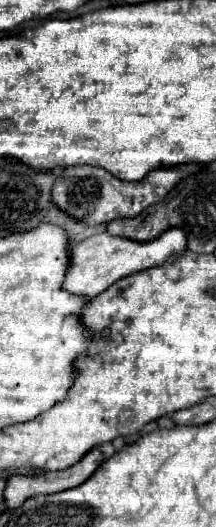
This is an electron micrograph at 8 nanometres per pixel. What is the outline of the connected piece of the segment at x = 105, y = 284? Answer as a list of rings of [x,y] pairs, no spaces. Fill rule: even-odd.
[[[170,228],[168,232],[164,232],[160,238],[152,240],[152,242],[134,242],[128,238],[108,236],[106,232],[94,234],[72,246],[70,266],[68,266],[66,278],[62,282],[62,290],[70,292],[70,294],[94,298],[96,294],[110,288],[114,282],[124,278],[126,274],[148,270],[148,268],[168,260],[172,254],[182,254],[184,250],[186,250],[186,236],[178,228]]]

